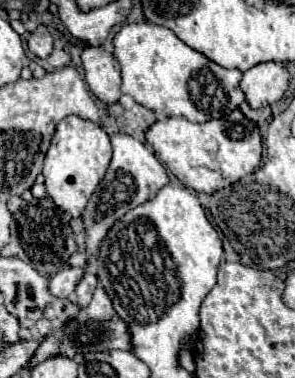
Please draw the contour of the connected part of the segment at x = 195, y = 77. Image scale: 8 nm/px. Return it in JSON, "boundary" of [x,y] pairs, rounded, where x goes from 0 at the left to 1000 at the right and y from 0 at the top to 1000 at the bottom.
{"boundary":[[[505,58],[431,63],[390,95],[383,122],[383,143],[410,169],[410,243],[505,291],[620,307],[647,323],[708,323],[783,302],[831,265],[810,233],[824,201],[810,185],[736,175],[553,69]]]}

